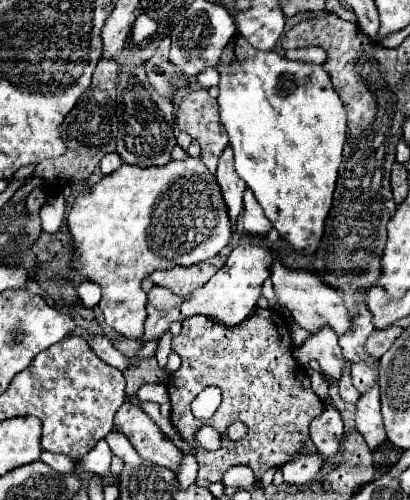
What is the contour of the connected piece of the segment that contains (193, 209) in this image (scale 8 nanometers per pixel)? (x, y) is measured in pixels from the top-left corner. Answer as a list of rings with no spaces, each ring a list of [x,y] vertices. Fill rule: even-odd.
[[[188,155],[186,159],[182,159],[182,161],[174,161],[174,159],[172,159],[168,165],[148,167],[148,169],[124,163],[118,171],[114,171],[112,175],[106,175],[106,177],[100,179],[96,185],[92,185],[90,191],[86,191],[84,195],[76,197],[76,201],[74,201],[74,205],[72,205],[72,211],[70,211],[70,215],[68,215],[68,229],[70,229],[72,241],[74,241],[74,245],[76,245],[74,269],[76,269],[82,277],[86,277],[86,279],[90,279],[90,281],[96,281],[96,283],[102,287],[100,311],[102,311],[106,323],[108,323],[112,329],[116,329],[120,335],[124,335],[124,337],[134,337],[134,339],[144,333],[144,327],[142,327],[142,325],[144,325],[144,319],[146,319],[146,301],[148,301],[148,297],[144,297],[144,291],[142,291],[142,287],[140,287],[142,279],[144,279],[146,275],[150,275],[152,271],[156,271],[156,269],[172,269],[174,265],[190,267],[190,265],[194,265],[194,263],[206,261],[206,259],[218,255],[218,253],[230,243],[230,239],[232,239],[232,221],[230,221],[230,217],[228,217],[228,207],[224,205],[224,197],[222,197],[222,193],[220,193],[220,185],[218,185],[218,181],[216,181],[216,177],[214,177],[212,173],[208,173],[208,167],[204,165],[202,157],[190,157],[190,155]]]

